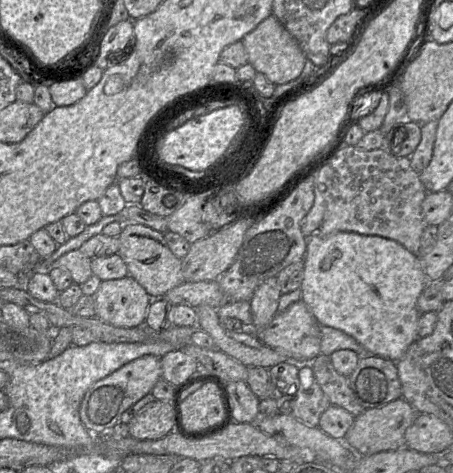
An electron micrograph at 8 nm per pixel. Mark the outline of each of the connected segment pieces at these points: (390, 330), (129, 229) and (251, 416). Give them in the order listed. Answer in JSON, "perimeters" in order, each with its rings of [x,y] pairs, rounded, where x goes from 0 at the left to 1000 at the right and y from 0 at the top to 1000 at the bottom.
{"perimeters":[[[[742,490],[678,503],[671,541],[667,636],[706,687],[748,696],[786,717],[821,751],[879,763],[923,712],[923,679],[932,666],[921,634],[945,590],[925,543],[876,510],[786,490]]],[[[278,469],[260,501],[260,537],[280,562],[283,581],[294,586],[336,632],[360,628],[366,617],[406,596],[400,548],[377,533],[360,490],[313,474]]],[[[541,805],[508,808],[501,822],[519,892],[565,896],[574,846],[547,812]]]]}

